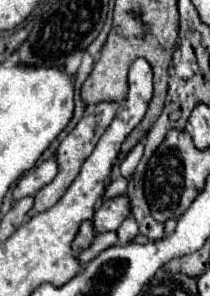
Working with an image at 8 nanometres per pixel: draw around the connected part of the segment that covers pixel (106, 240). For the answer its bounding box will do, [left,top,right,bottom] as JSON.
[77,232,117,264]

